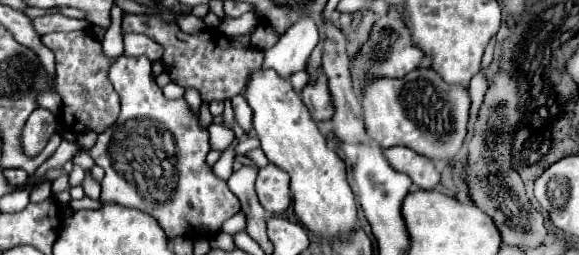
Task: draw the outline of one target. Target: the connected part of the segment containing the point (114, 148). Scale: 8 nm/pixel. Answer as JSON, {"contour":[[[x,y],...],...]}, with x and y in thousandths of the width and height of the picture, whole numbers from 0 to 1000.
{"contour":[[[209,216],[192,247],[185,302],[209,388],[202,482],[185,498],[154,584],[140,561],[105,553],[98,592],[64,663],[57,702],[88,655],[105,655],[112,631],[123,631],[126,600],[147,592],[181,671],[174,718],[178,796],[206,796],[257,835],[275,867],[292,937],[347,898],[361,918],[375,914],[389,859],[402,851],[416,812],[392,718],[375,702],[354,639],[361,522],[344,498],[320,388],[285,388],[261,294],[257,231]]]}

